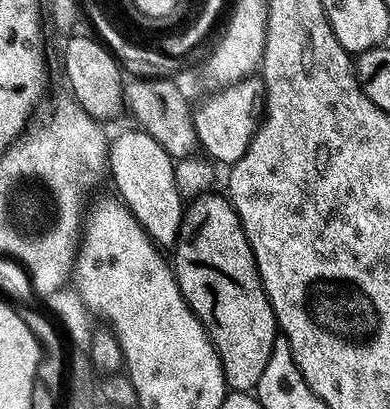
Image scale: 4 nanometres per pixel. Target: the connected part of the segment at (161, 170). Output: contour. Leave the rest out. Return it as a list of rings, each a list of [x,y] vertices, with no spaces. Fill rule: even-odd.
[[[142,131],[127,132],[110,141],[107,163],[109,180],[115,183],[118,199],[127,205],[135,220],[160,249],[167,250],[174,245],[179,233],[179,221],[183,218],[184,201],[174,182],[172,161],[165,149],[153,137]]]

